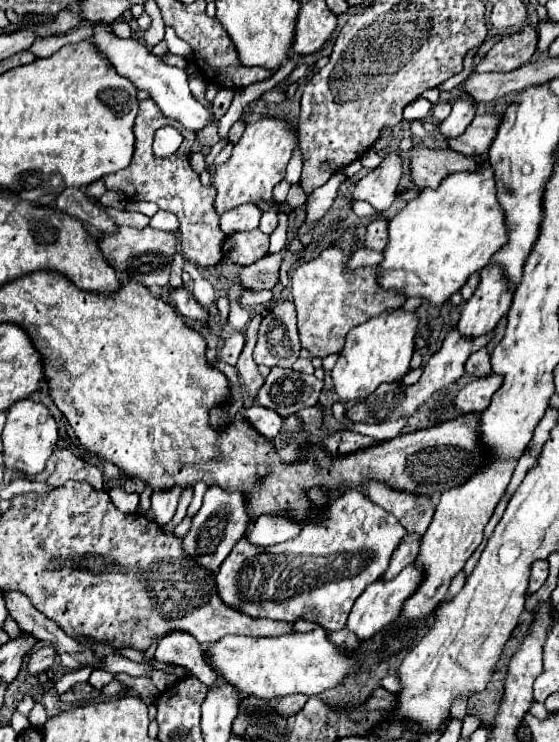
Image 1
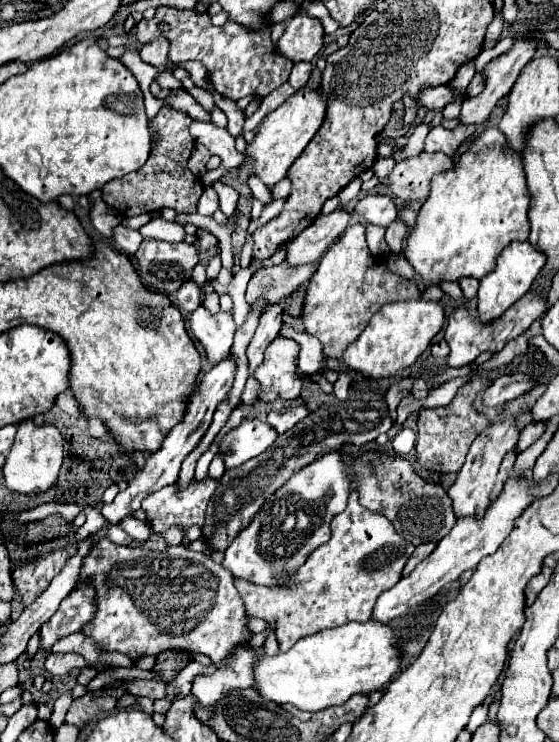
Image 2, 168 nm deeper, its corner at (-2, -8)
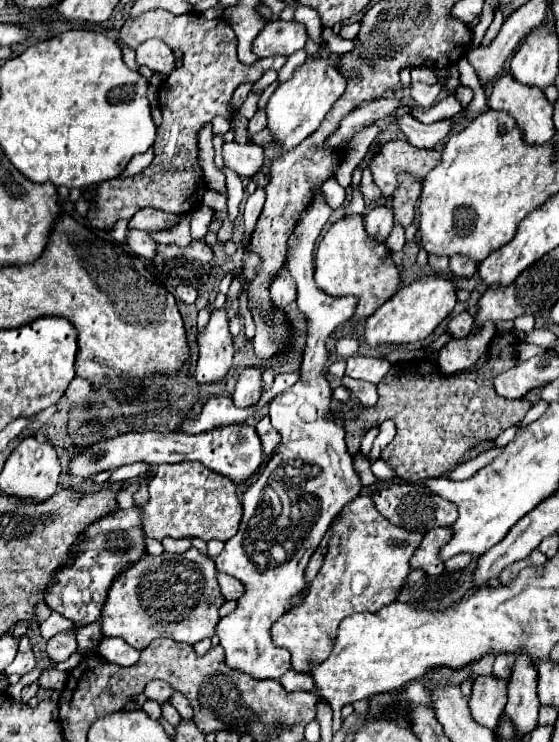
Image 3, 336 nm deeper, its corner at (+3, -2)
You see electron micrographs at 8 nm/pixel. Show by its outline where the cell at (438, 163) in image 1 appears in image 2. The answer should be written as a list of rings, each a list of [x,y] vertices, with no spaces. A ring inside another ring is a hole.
[[[419,153],[415,157],[397,161],[395,169],[389,173],[389,193],[391,197],[403,201],[421,201],[429,197],[429,181],[435,173],[453,167],[451,157],[445,153]]]

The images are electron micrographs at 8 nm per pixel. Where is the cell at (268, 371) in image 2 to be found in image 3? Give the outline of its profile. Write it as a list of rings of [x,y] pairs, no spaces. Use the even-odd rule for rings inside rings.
[[[262,367],[242,369],[234,395],[232,395],[236,407],[248,407],[248,405],[258,403],[258,399],[262,397],[262,373],[264,373]]]

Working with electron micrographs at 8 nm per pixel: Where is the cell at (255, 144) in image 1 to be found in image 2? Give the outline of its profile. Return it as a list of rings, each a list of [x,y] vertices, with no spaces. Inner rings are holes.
[[[303,87],[303,89],[295,91],[289,99],[285,99],[283,105],[279,105],[273,113],[269,113],[263,119],[263,123],[259,127],[259,133],[255,135],[255,141],[247,145],[245,153],[255,157],[255,167],[251,167],[245,161],[239,167],[239,181],[247,183],[247,177],[253,169],[267,187],[285,179],[293,161],[301,155],[301,151],[307,147],[307,143],[313,139],[313,135],[321,129],[323,119],[325,119],[325,111],[327,111],[327,103],[325,103],[325,97],[323,97],[321,89]]]

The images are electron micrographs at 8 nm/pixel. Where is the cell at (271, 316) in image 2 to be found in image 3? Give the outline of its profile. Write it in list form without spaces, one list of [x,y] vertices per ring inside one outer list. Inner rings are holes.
[[[284,269],[282,275],[270,285],[270,299],[272,299],[274,307],[278,307],[278,309],[288,307],[296,297],[294,291],[296,291],[296,283],[294,283],[292,275]]]

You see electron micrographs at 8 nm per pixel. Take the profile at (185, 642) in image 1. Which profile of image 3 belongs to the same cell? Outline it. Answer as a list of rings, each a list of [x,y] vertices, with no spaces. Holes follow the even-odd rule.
[[[102,639],[96,651],[100,657],[118,665],[134,665],[140,659],[140,651],[126,645],[122,639]]]

